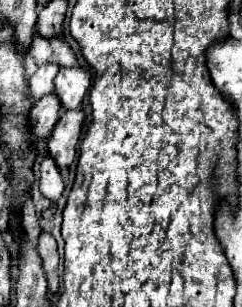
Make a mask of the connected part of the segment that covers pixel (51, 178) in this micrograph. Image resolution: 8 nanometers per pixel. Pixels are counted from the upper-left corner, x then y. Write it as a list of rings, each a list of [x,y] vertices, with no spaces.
[[[45,158],[41,162],[41,176],[39,176],[39,188],[41,188],[41,194],[51,200],[51,202],[57,202],[63,194],[63,180],[61,180],[61,174],[55,166],[55,162],[51,158]]]

